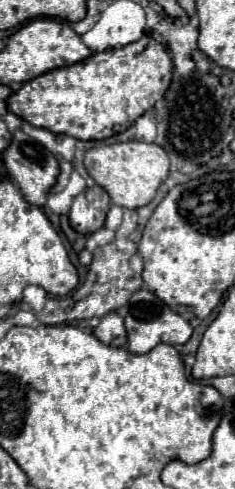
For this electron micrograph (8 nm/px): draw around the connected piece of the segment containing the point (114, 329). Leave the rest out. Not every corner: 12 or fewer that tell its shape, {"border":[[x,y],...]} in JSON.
{"border":[[109,313],[93,329],[111,347],[127,343],[123,319]]}

